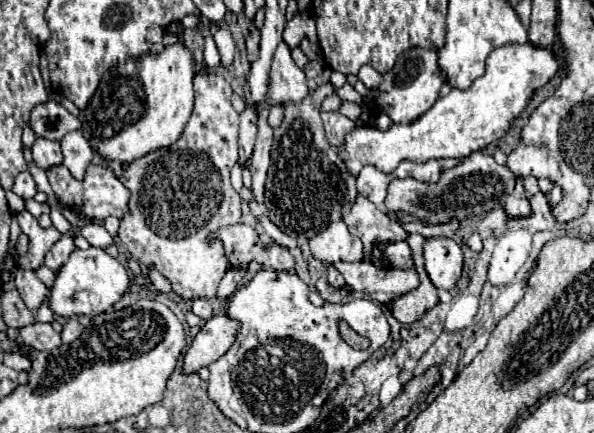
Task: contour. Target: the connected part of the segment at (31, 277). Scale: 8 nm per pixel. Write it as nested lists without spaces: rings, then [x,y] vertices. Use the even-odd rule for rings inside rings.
[[[18,269],[16,271],[16,289],[20,291],[20,295],[30,311],[38,309],[42,305],[42,301],[48,297],[46,285],[36,277],[34,271]]]

